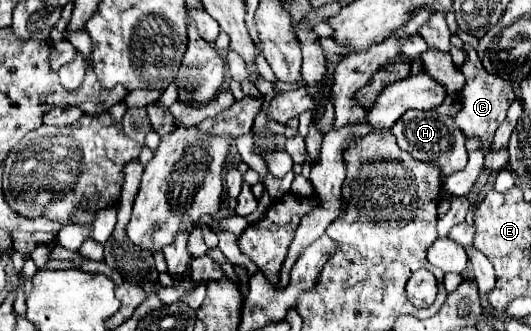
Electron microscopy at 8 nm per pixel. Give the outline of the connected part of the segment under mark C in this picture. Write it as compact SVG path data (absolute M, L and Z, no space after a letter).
M465 44L465 48L467 48L467 60L461 66L461 72L465 74L465 86L459 92L461 110L453 116L453 120L455 120L457 128L461 128L461 132L467 138L477 136L481 140L481 152L487 154L487 152L491 152L495 130L501 126L501 122L505 120L507 108L515 100L515 90L513 90L513 84L511 82L507 82L507 80L499 78L497 74L491 74L491 72L487 72L483 68L477 52L469 44Z

